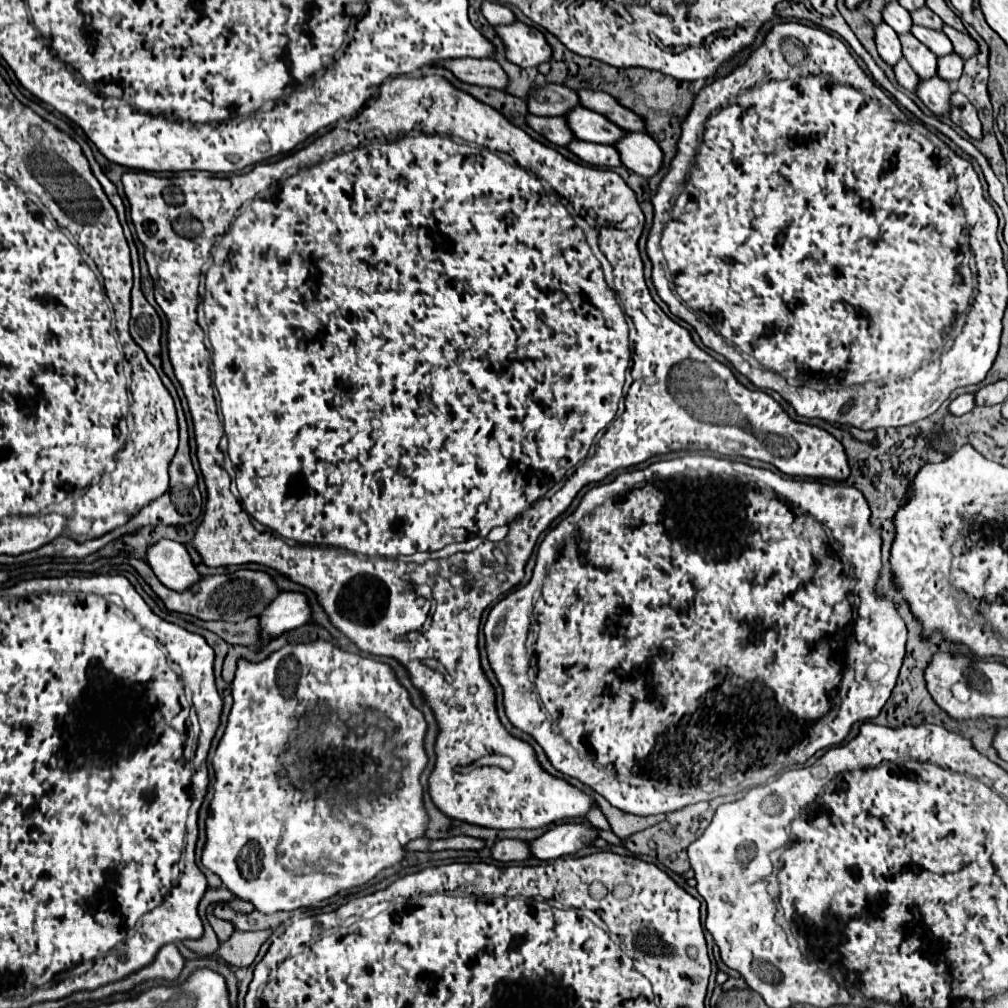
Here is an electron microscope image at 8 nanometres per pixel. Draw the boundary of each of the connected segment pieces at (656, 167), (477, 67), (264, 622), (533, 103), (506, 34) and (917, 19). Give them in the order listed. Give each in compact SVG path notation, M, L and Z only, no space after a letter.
M627 132L625 140L615 146L621 152L621 162L643 178L655 176L663 166L661 146L645 132Z
M457 58L457 60L439 62L439 64L447 66L459 80L469 82L469 84L499 88L499 90L505 90L509 86L509 76L499 66L499 62L495 62L493 58L489 58L489 60Z
M281 592L281 596L277 596L277 600L273 600L259 618L263 638L269 640L311 620L309 598L303 592Z
M561 84L537 86L533 92L529 92L527 104L529 112L539 116L565 116L573 108L581 106L577 92Z
M517 20L509 26L495 26L495 30L505 42L507 58L521 68L535 68L553 58L551 46L537 28L533 30Z
M923 8L923 10L915 10L911 14L913 18L913 24L917 26L923 26L923 28L931 28L931 30L943 30L943 22L937 14L933 14L929 8Z

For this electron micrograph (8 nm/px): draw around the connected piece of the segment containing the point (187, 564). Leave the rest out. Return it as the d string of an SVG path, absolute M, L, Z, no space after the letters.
M159 540L147 550L147 564L157 578L175 592L185 592L201 580L187 548L175 540Z

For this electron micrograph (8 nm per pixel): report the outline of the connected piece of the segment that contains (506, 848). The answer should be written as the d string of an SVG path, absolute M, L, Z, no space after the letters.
M499 840L493 844L493 858L497 862L521 862L531 856L531 844L525 840Z

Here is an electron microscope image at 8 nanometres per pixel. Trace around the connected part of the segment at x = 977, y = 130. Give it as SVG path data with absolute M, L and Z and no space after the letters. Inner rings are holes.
M961 92L953 94L949 118L953 120L953 124L963 128L973 140L983 140L983 132L981 132L981 122L977 118L977 110L973 108L973 104L969 104L969 100L965 96L961 96Z

